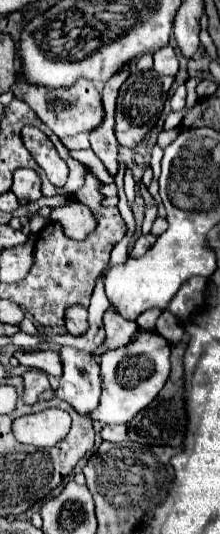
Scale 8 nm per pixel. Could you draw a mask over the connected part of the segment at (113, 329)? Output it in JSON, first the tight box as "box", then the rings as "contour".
{"box":[93,311,137,355],"contour":[[[105,311],[103,317],[103,325],[105,325],[105,343],[93,353],[93,355],[101,355],[103,351],[109,349],[117,349],[129,343],[131,335],[137,331],[137,323],[135,321],[125,321],[117,311]]]}

